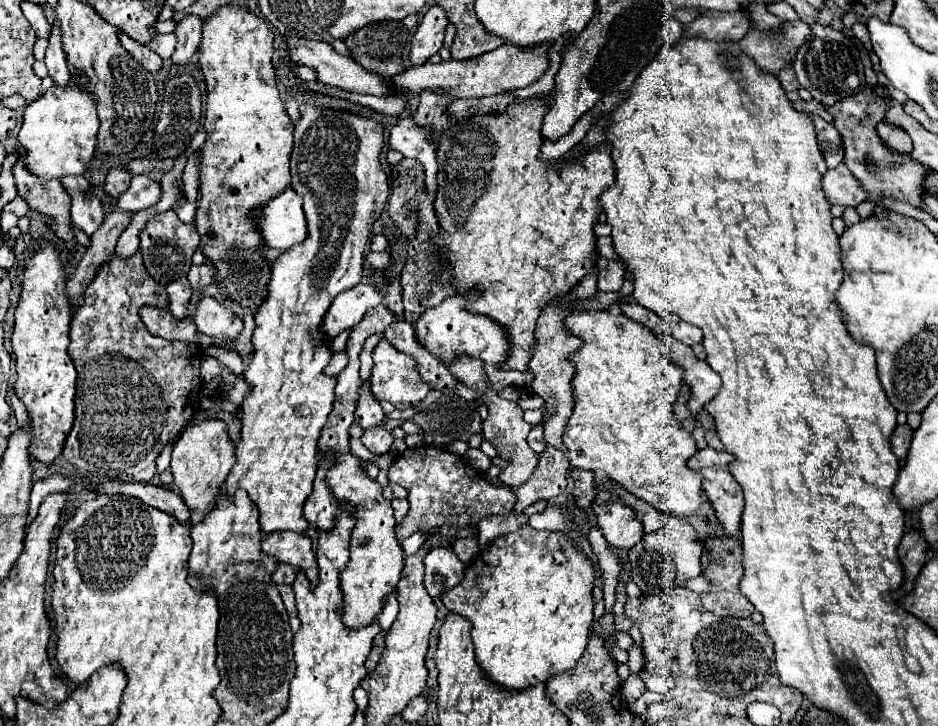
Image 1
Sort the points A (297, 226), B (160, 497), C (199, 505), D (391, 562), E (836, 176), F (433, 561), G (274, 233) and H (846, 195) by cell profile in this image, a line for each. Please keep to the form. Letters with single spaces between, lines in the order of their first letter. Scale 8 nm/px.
A G
B
C
D
E H
F

